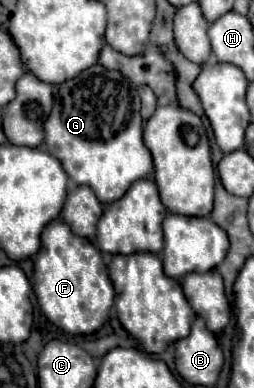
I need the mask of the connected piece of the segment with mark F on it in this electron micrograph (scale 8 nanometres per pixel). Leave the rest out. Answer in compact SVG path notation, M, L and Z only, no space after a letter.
M55 219L41 233L41 251L35 261L33 289L43 315L59 329L71 335L95 333L109 315L113 305L113 285L107 275L107 267L101 259L101 251L87 239L73 235L71 227Z

